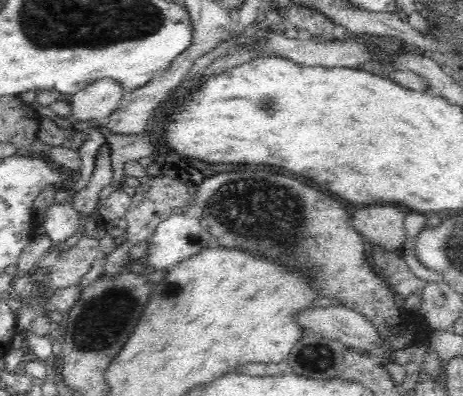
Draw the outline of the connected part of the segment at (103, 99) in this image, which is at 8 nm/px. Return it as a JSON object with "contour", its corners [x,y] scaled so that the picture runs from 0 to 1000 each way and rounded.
{"contour":[[[235,194],[207,199],[201,210],[186,215],[175,230],[156,240],[151,255],[153,273],[158,273],[156,311],[164,318],[177,318],[179,306],[194,301],[225,308],[266,260],[274,232],[279,230],[272,230],[272,220],[255,199]]]}

